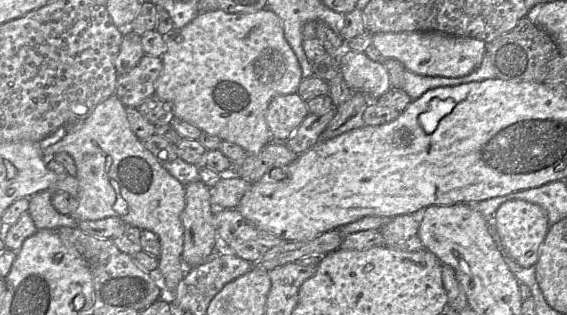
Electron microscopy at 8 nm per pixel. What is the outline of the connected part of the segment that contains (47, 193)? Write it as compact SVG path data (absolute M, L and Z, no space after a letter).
M46 189L34 194L30 199L28 213L35 226L40 229L57 230L60 227L77 228L78 222L71 216L59 213L52 205L52 196L56 191Z

